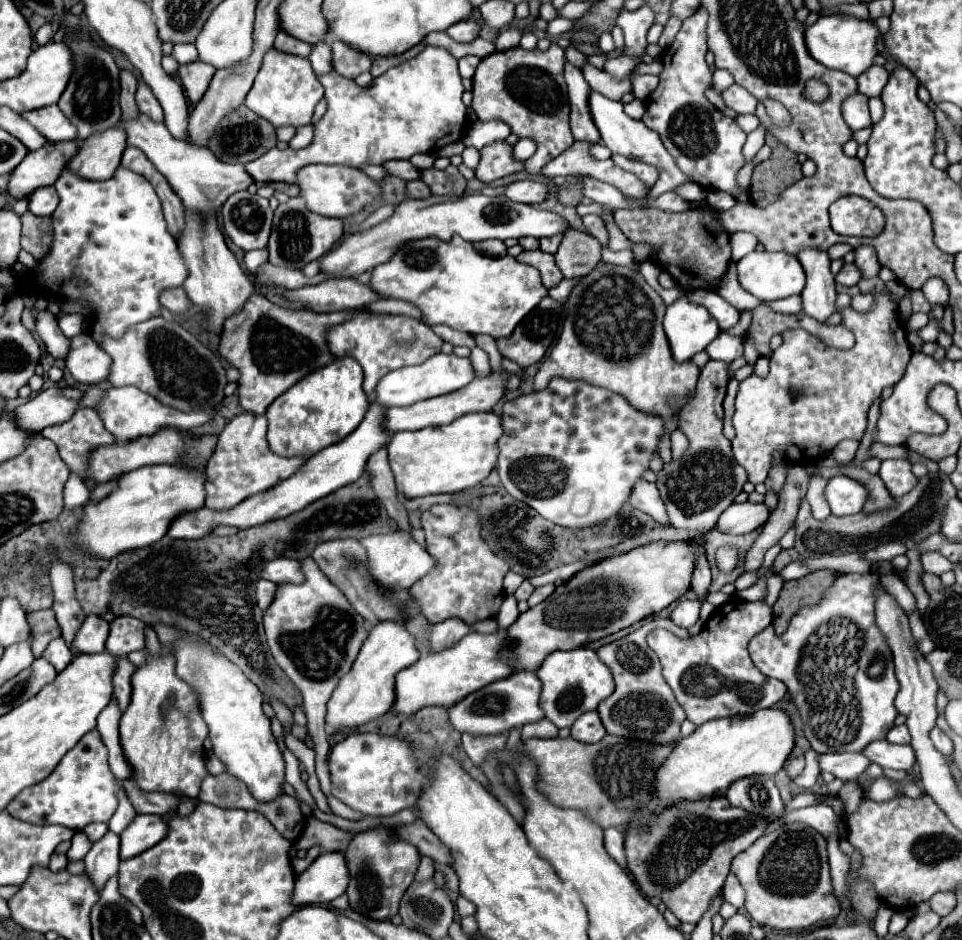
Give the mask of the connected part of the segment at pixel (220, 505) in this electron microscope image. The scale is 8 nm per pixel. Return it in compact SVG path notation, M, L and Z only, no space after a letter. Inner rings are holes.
M245 412L235 416L219 434L217 448L211 454L205 468L207 470L205 506L209 510L229 510L249 496L261 494L277 486L281 480L293 476L301 468L301 464L305 464L303 458L283 458L273 454L267 446L265 434L267 434L267 418Z

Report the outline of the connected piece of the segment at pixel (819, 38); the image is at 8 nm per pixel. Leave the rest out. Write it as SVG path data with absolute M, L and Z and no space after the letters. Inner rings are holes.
M829 14L819 16L819 20L813 26L807 26L805 30L805 42L809 48L809 54L821 62L823 66L831 70L841 70L851 76L863 74L867 68L871 68L875 56L877 56L877 40L879 40L879 28L871 20L859 20L851 14Z

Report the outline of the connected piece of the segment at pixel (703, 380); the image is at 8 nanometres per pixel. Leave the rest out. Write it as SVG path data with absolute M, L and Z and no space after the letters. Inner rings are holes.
M709 360L709 364L699 374L695 398L689 402L689 406L683 406L683 410L677 414L679 428L689 438L689 448L685 450L685 456L681 456L679 460L671 460L669 464L663 466L663 472L657 472L655 484L659 488L663 502L665 502L669 522L677 528L689 528L689 530L713 528L717 524L719 514L733 504L735 496L743 490L743 484L747 482L747 472L737 464L737 460L733 458L733 452L731 452L731 442L723 436L723 406L721 404L725 398L727 382L729 382L727 364L717 362L717 360Z

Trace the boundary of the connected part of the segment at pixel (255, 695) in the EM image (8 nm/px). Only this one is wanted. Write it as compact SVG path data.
M203 638L177 640L171 650L177 664L177 676L199 696L199 710L209 726L213 752L227 764L227 772L241 778L259 802L277 798L285 782L285 764L271 734L271 722L261 708L263 698L259 688Z

